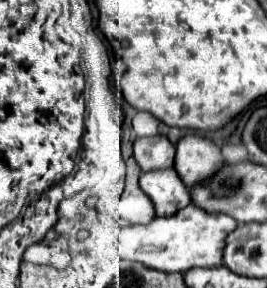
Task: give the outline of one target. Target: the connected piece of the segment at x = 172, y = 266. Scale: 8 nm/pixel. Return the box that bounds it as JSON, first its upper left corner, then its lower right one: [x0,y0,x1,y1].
[116,204,236,272]

